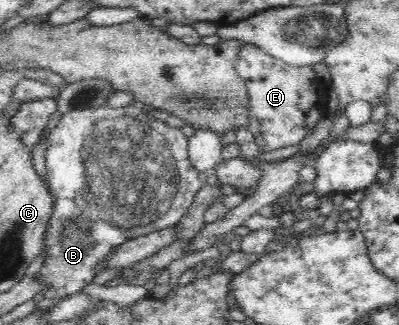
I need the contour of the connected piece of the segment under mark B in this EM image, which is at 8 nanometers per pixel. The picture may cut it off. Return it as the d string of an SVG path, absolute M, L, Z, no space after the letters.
M127 106L125 108L88 108L86 110L76 110L62 114L56 126L49 134L49 145L46 148L46 173L47 181L53 190L55 199L54 210L49 220L49 226L44 236L44 246L47 246L47 260L41 266L38 275L40 281L44 283L42 290L44 298L66 298L68 295L80 293L81 289L89 283L92 283L96 273L105 269L103 260L120 244L129 240L129 236L133 234L136 237L146 236L151 232L162 230L166 227L175 226L175 224L189 211L195 194L202 188L200 182L200 172L192 167L188 156L188 141L180 128L172 127L168 123L159 119L154 119L147 115L144 110Z

